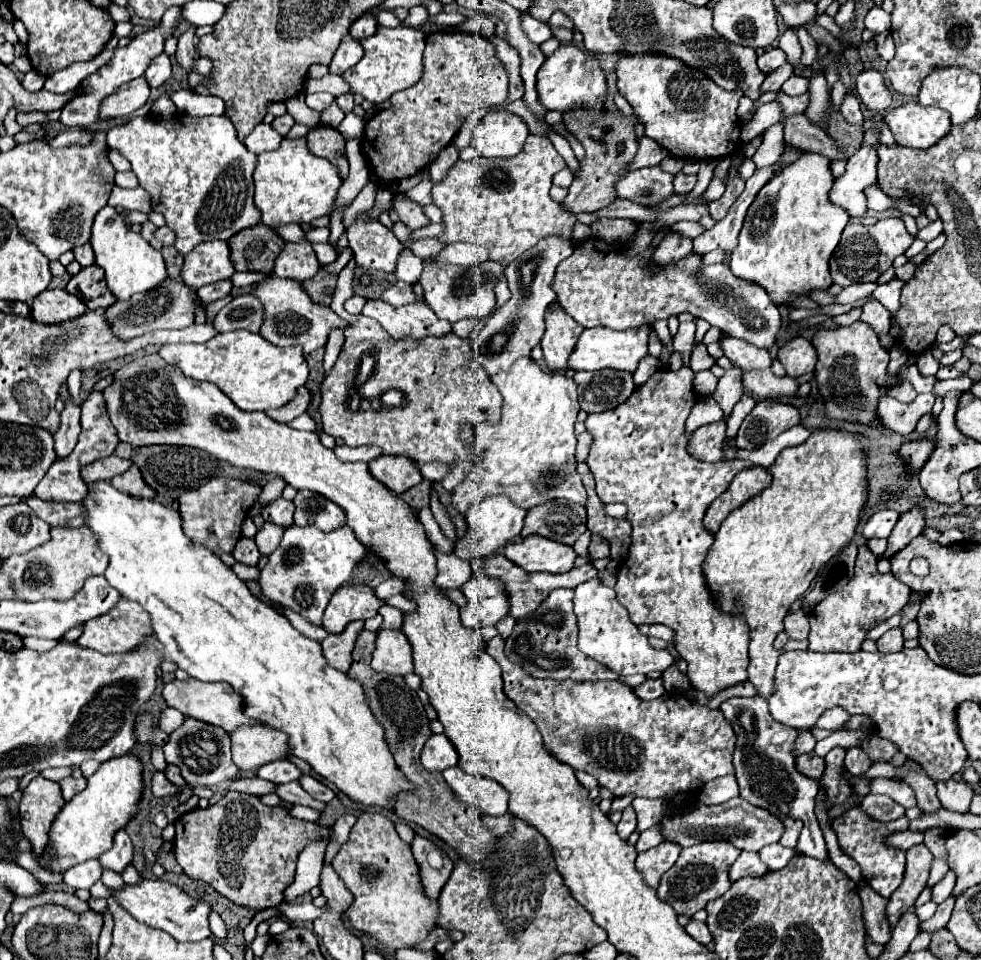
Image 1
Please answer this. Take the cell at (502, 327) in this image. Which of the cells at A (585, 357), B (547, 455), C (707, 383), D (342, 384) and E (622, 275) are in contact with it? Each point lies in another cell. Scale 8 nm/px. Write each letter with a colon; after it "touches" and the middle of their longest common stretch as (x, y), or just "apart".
A: apart
B: touches (510, 366)
C: apart
D: touches (476, 358)
E: touches (555, 272)

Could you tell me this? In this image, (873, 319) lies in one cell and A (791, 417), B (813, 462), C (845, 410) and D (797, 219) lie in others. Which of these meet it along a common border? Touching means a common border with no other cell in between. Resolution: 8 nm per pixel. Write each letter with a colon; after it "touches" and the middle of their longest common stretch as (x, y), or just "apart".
A: apart
B: apart
C: touches (869, 325)
D: apart

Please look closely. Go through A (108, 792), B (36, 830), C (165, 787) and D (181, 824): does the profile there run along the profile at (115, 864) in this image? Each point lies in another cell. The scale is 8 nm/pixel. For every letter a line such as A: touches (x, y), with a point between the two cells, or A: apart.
A: touches (111, 842)
B: apart
C: apart
D: apart

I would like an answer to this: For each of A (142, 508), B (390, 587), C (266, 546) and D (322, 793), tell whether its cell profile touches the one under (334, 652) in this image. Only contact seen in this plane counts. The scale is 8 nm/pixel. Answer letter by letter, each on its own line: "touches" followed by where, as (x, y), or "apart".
A: touches (328, 663)
B: apart
C: apart
D: apart

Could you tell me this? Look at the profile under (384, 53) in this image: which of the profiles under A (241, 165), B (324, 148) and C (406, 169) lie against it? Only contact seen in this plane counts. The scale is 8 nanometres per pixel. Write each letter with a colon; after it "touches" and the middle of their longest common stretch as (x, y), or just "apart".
A: apart
B: apart
C: touches (421, 73)

